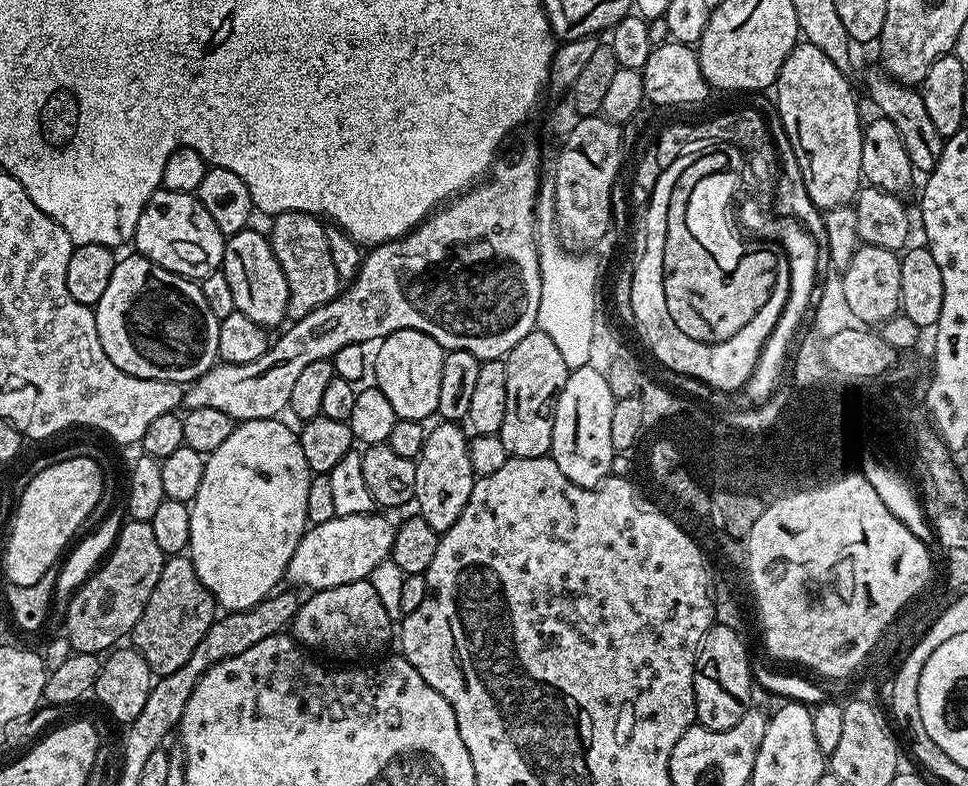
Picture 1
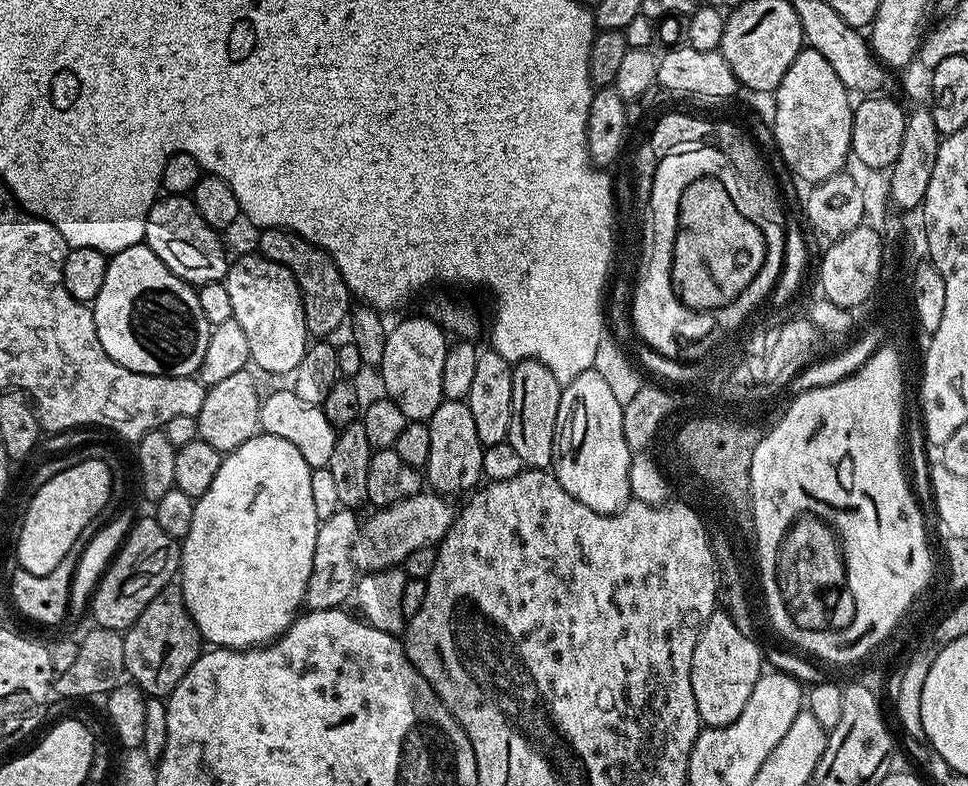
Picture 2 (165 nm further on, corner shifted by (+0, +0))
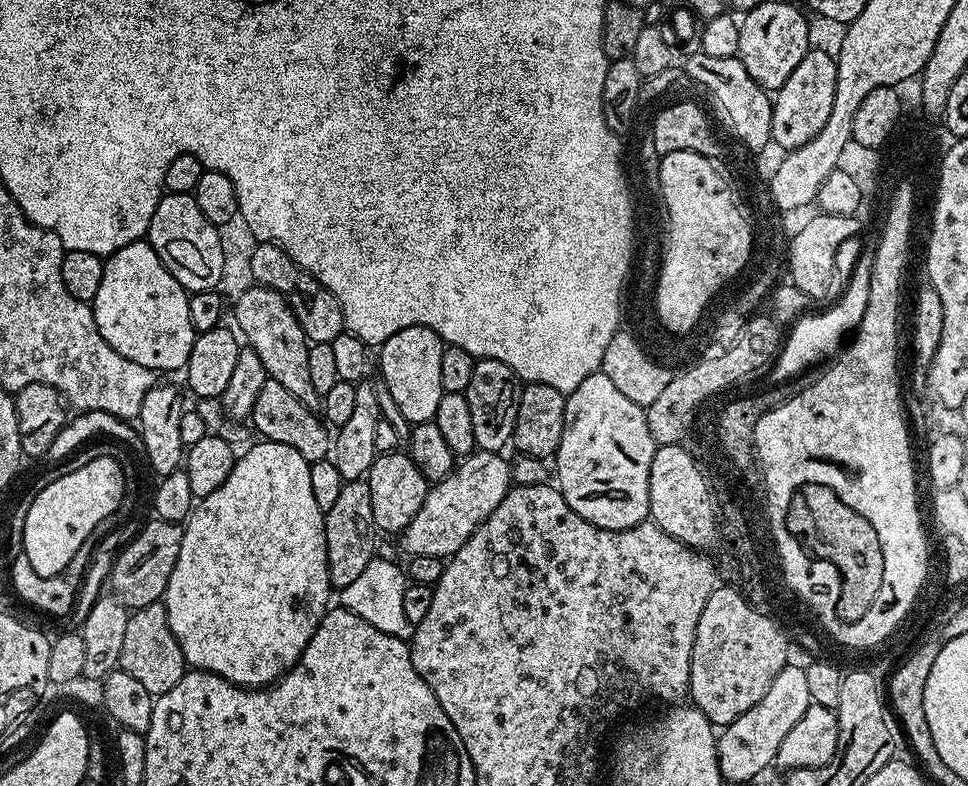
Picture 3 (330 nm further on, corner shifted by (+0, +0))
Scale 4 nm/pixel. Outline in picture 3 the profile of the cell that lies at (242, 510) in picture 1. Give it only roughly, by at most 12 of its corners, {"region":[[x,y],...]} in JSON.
{"region":[[259,442],[193,507],[185,665],[276,683],[330,607],[309,461]]}

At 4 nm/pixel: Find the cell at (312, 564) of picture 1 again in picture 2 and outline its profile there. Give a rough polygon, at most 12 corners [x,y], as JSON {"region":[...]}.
{"region":[[422,490],[373,511],[352,544],[361,573],[439,545],[454,508]]}

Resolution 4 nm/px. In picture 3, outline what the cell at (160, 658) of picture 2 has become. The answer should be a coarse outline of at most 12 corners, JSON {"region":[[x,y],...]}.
{"region":[[163,603],[129,615],[119,671],[153,698],[178,686],[184,655]]}

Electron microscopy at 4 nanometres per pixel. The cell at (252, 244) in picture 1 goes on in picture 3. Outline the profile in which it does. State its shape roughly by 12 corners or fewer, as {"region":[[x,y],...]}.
{"region":[[251,287],[235,327],[268,379],[319,409],[308,335],[282,294]]}

